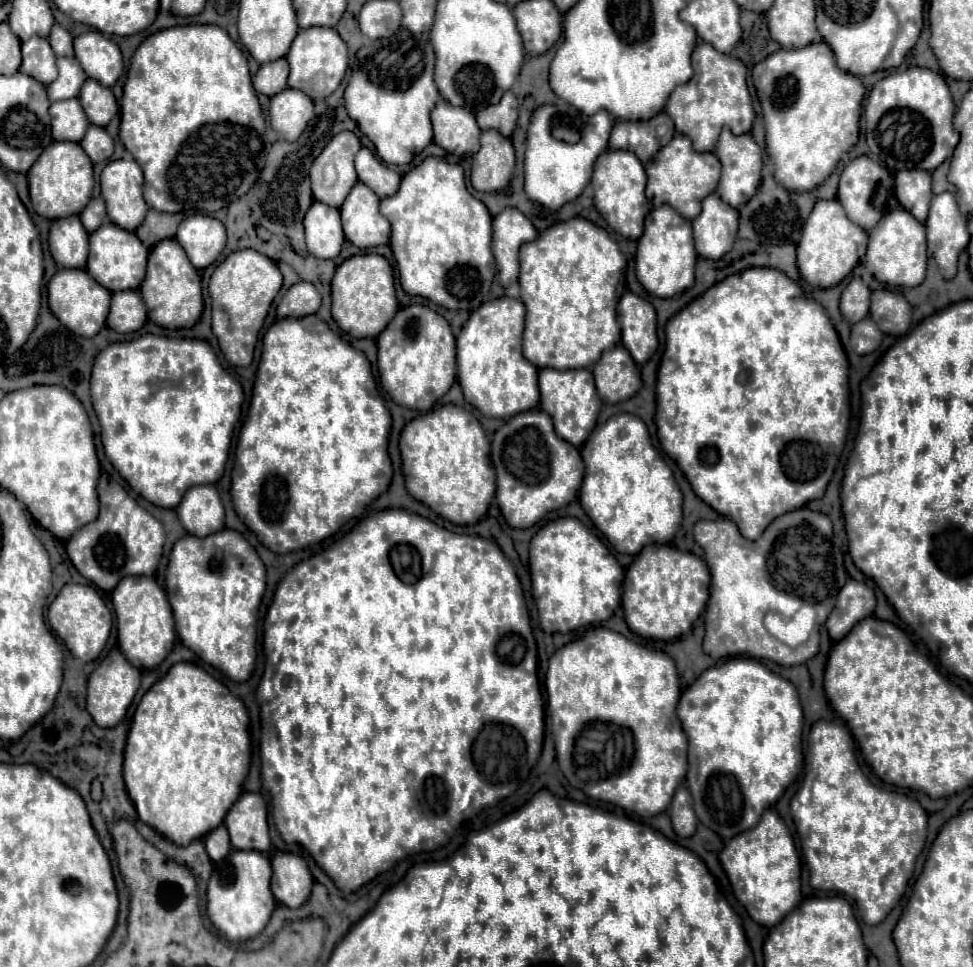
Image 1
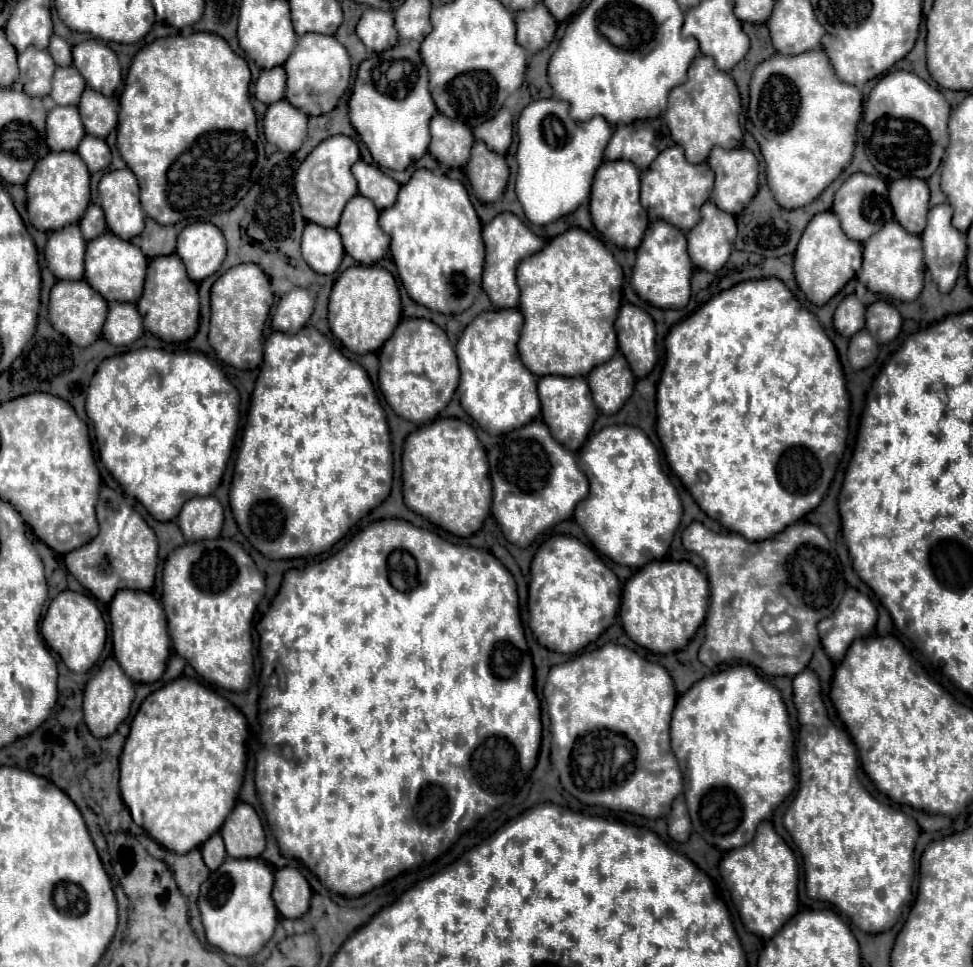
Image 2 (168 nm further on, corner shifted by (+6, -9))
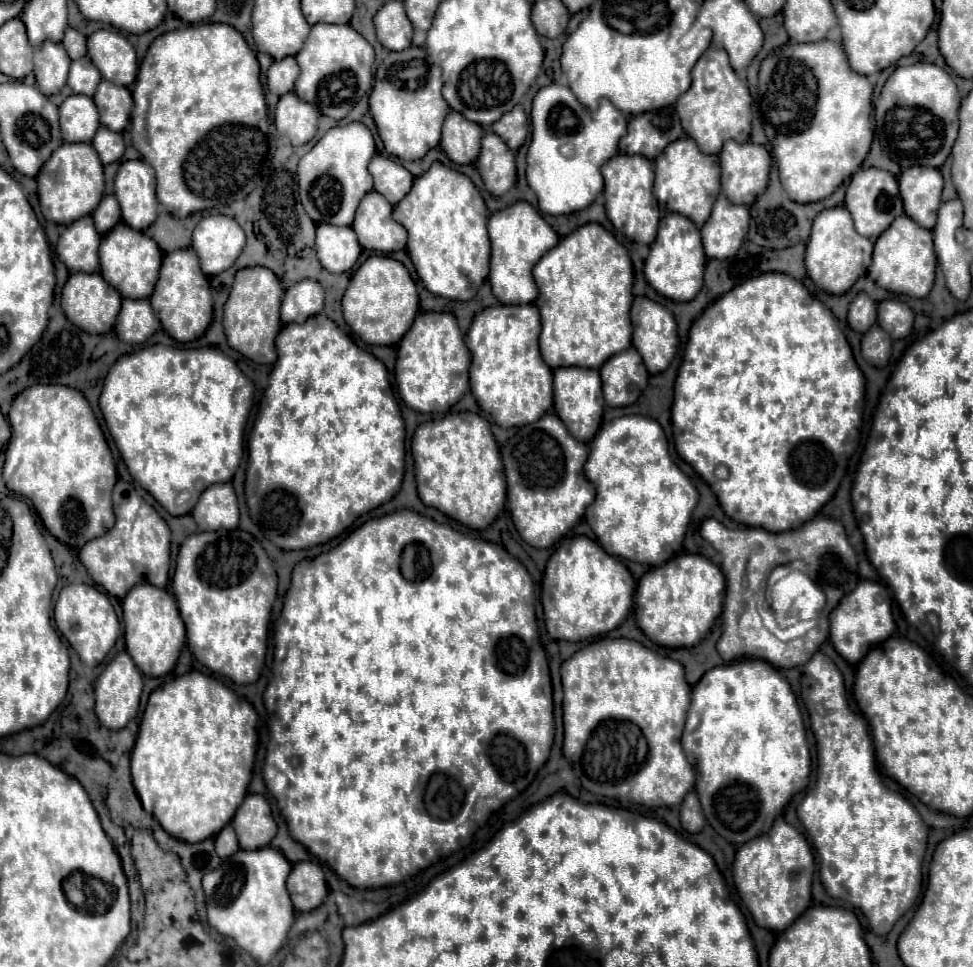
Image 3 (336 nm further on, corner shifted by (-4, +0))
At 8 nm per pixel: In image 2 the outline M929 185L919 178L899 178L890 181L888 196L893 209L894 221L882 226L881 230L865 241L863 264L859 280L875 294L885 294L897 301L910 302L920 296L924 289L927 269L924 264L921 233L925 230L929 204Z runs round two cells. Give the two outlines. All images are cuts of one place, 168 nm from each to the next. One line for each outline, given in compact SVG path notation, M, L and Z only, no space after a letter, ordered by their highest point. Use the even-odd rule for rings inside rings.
M899 178L890 181L888 196L894 219L910 234L921 235L926 227L929 204L929 185L919 178Z
M891 221L865 241L863 264L859 280L875 294L885 294L897 301L910 302L920 296L924 289L927 269L924 264L923 246L920 235L910 234L899 224Z

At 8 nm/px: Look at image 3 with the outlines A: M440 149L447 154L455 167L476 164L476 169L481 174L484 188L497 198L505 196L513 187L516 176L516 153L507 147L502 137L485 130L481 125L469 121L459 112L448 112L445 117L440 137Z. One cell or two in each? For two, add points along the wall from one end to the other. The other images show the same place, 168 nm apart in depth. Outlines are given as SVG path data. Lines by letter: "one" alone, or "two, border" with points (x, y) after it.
A: two, border (485, 130), (479, 146), (475, 162)

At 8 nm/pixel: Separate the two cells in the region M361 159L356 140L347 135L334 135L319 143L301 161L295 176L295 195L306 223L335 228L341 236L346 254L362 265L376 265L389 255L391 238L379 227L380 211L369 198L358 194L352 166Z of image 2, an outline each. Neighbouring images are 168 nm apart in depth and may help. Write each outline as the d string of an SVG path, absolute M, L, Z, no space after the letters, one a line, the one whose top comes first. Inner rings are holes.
M339 134L320 142L301 161L295 176L294 189L306 223L314 222L325 228L337 229L345 205L359 192L352 166L360 159L361 155L356 140Z
M357 193L337 225L345 253L362 265L376 265L390 253L391 238L379 227L379 215L373 202Z

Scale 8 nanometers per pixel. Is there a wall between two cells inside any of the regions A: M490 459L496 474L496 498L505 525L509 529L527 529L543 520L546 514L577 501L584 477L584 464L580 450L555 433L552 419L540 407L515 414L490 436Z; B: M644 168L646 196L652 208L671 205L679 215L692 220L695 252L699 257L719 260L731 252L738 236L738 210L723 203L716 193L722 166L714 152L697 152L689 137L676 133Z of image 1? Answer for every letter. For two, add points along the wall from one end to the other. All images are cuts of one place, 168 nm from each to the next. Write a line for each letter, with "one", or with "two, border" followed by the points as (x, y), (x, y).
A: one
B: two, border (715, 192), (711, 192), (701, 202), (699, 212), (691, 219)

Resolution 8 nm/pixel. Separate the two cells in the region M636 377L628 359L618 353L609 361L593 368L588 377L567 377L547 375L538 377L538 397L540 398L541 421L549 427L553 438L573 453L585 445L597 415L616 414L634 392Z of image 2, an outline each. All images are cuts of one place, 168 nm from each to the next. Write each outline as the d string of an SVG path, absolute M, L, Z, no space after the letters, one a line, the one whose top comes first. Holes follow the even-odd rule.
M618 353L609 361L593 368L586 377L593 403L600 414L616 414L634 392L636 377L628 359Z
M556 375L538 377L538 397L542 412L541 421L549 427L553 438L577 454L578 450L585 445L591 434L593 422L599 415L598 409L594 406L586 377Z

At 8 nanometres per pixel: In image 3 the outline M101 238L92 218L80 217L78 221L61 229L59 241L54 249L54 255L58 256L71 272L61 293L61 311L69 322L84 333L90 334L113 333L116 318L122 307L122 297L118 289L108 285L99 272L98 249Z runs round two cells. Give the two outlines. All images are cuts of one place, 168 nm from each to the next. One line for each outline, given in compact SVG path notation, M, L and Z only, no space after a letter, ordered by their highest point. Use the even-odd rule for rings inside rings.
M80 217L61 229L54 255L72 273L96 273L100 270L98 249L101 238L92 218Z
M100 272L70 273L61 293L60 308L66 319L79 327L84 333L110 334L113 333L116 318L122 307L122 297L118 289L112 288L104 281Z

